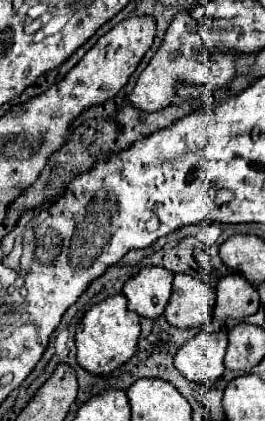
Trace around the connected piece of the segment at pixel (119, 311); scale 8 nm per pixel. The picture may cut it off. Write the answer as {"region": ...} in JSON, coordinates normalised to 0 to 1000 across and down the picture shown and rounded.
{"region":[[[438,698],[362,722],[347,736],[317,746],[309,765],[287,779],[287,827],[294,827],[287,855],[340,888],[362,893],[423,888],[498,850],[521,822],[521,798],[528,798],[528,751],[483,736],[483,717],[468,698]]]}

